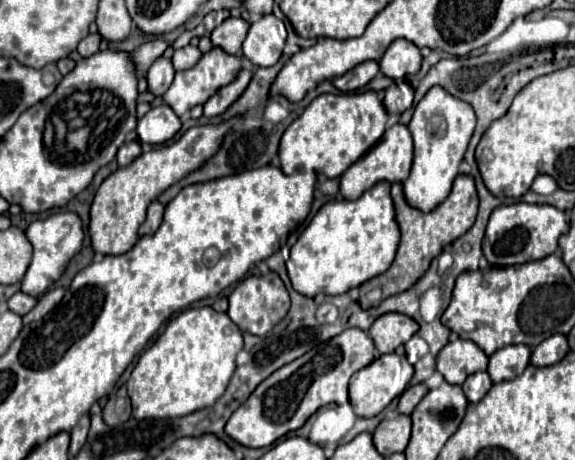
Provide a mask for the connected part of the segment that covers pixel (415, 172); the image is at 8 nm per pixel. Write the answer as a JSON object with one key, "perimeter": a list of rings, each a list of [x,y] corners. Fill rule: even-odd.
{"perimeter":[[[432,87],[424,95],[424,99],[416,105],[412,121],[408,123],[408,129],[414,137],[414,163],[412,163],[410,177],[404,181],[404,197],[412,207],[416,207],[420,211],[432,211],[438,203],[442,203],[448,197],[452,183],[458,175],[460,161],[464,159],[466,147],[474,133],[474,127],[476,127],[476,117],[474,117],[472,107],[468,103],[456,99],[442,87]],[[432,113],[442,113],[446,117],[446,122],[443,117],[437,115],[426,120]],[[426,129],[430,135],[424,135]],[[433,130],[440,130],[442,133],[446,131],[446,137],[442,137],[442,139],[434,137]]]}

